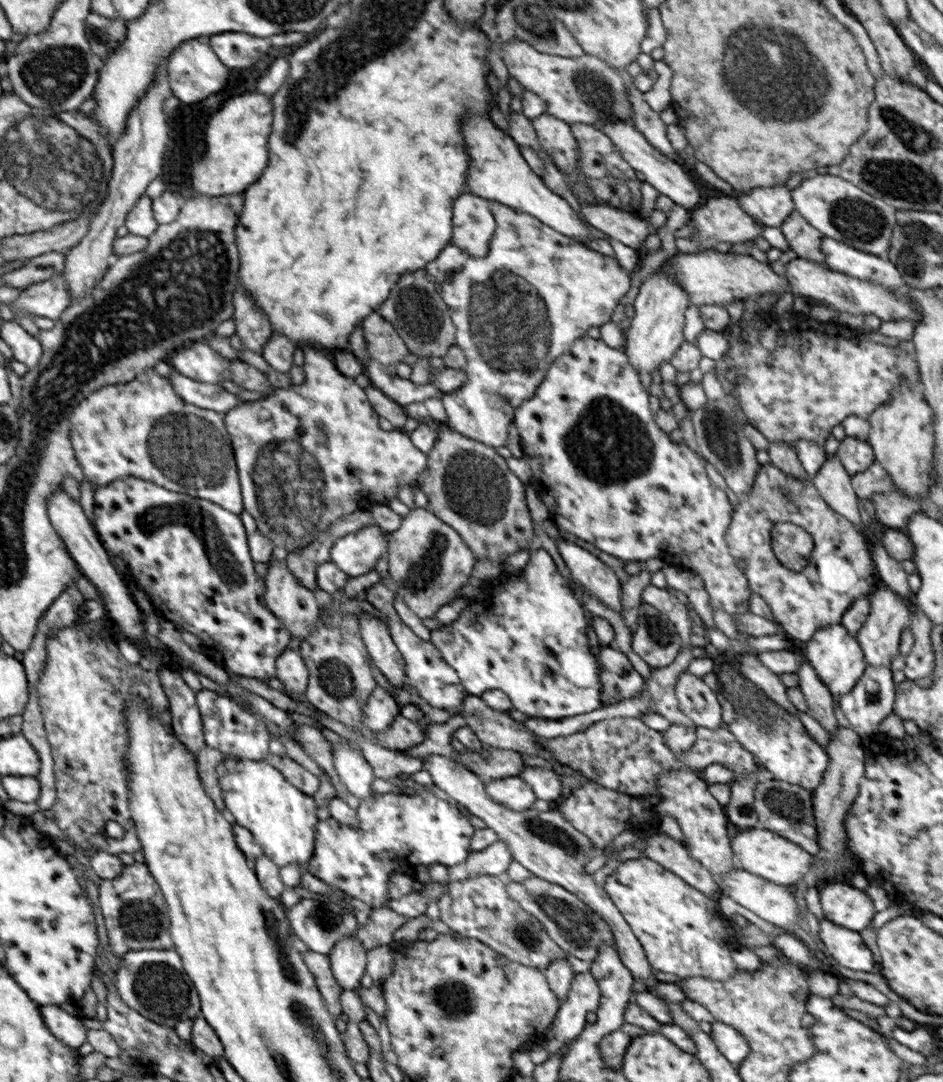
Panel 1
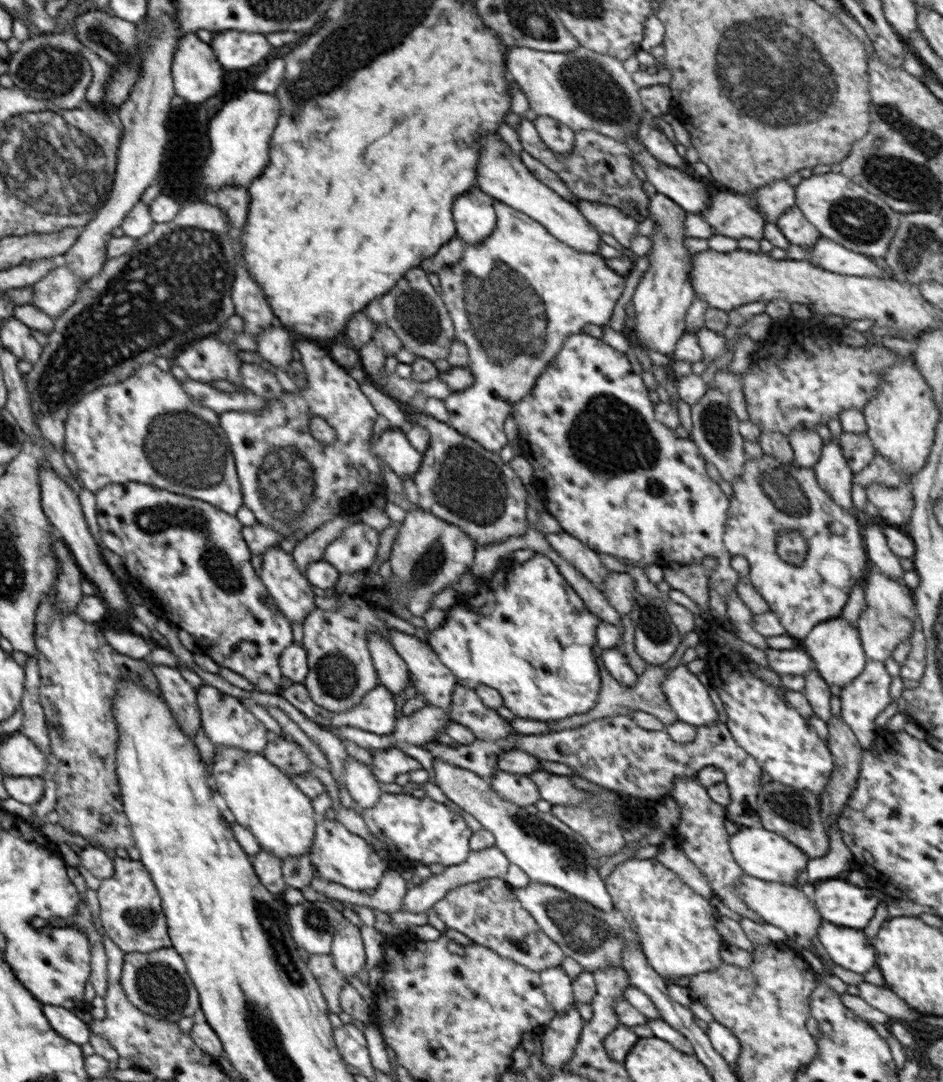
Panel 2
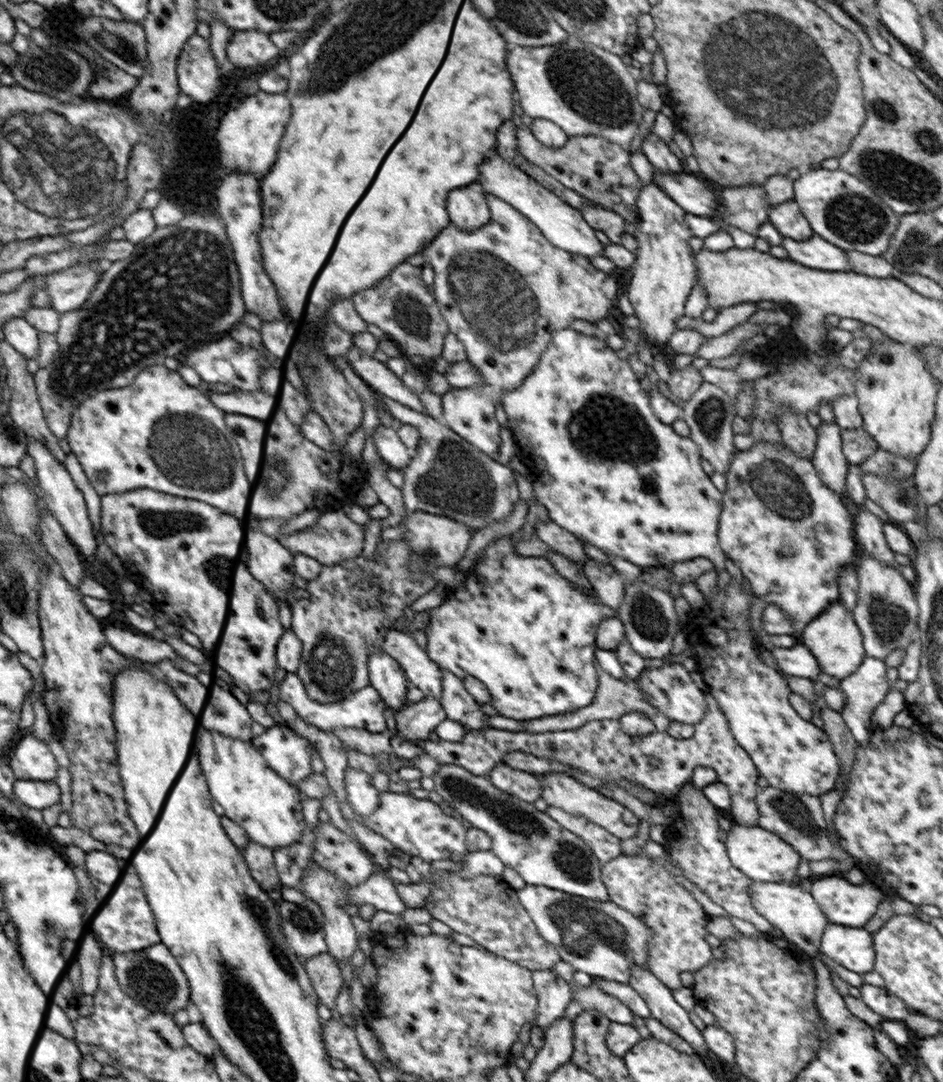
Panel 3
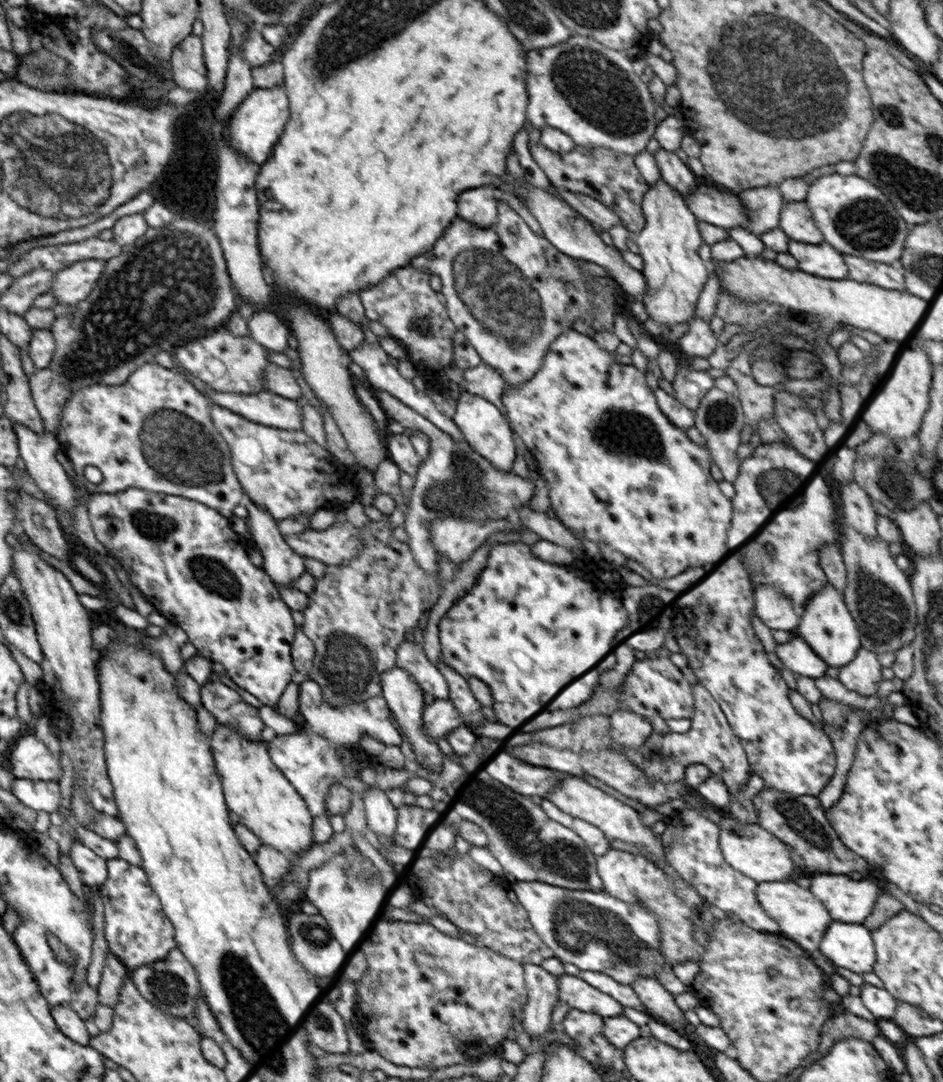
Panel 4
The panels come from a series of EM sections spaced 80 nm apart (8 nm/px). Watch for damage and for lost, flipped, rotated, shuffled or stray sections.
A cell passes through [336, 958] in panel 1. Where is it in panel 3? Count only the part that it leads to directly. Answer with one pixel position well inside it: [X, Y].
[325, 890]

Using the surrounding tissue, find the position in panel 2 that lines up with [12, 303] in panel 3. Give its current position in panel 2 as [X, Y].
[7, 301]

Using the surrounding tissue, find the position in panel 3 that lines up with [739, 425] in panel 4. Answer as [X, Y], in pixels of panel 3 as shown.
[728, 416]

